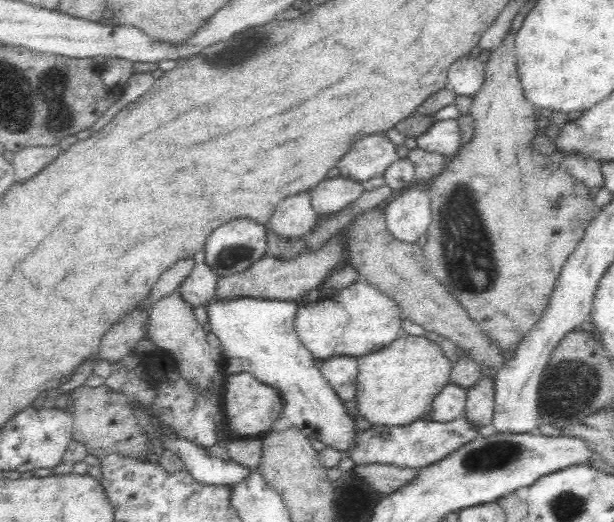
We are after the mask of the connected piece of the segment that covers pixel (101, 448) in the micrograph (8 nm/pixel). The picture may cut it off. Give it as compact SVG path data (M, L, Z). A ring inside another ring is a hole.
M84 384L83 386L77 387L74 391L69 392L67 394L65 410L72 417L72 439L84 443L87 453L99 459L111 450L129 456L137 456L137 458L147 458L147 453L151 450L152 445L136 422L136 419L134 419L132 411L130 411L129 401L129 399L123 396L123 393L113 392L105 385L97 388L89 388Z

